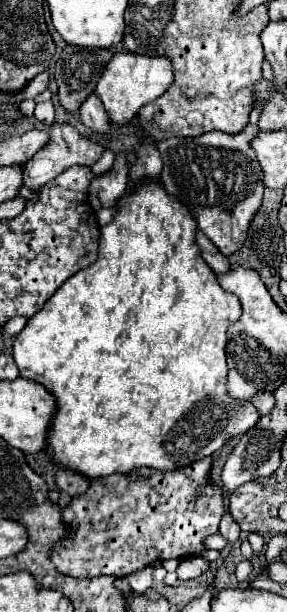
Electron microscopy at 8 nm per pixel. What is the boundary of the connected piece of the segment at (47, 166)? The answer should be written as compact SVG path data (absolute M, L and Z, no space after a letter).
M52 124L50 126L50 140L48 144L34 154L26 166L24 166L24 184L30 190L38 190L38 186L44 186L46 182L50 182L52 178L56 178L58 174L62 174L62 170L74 166L74 164L82 164L82 166L92 166L100 156L102 156L102 146L98 146L96 142L84 138L78 134L76 128L72 128L70 124Z

